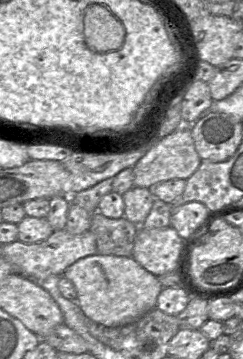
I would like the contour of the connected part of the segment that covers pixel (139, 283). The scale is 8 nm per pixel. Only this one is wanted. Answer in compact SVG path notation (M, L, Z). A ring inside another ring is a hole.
M89 255L70 265L62 277L74 285L76 303L89 319L107 327L133 323L156 308L163 287L157 276L144 269L132 256Z

